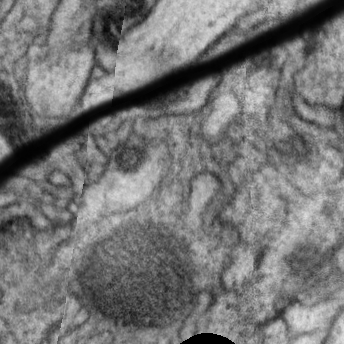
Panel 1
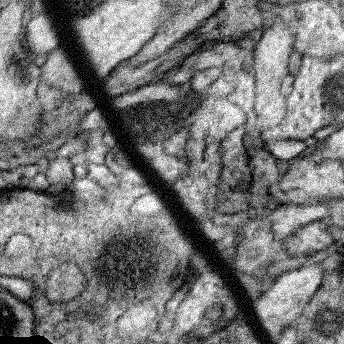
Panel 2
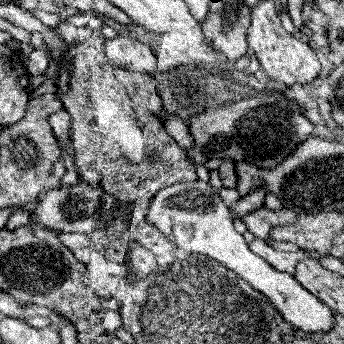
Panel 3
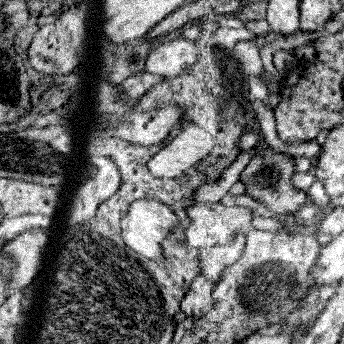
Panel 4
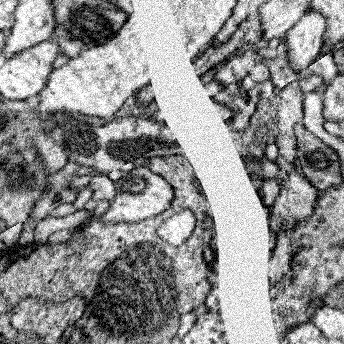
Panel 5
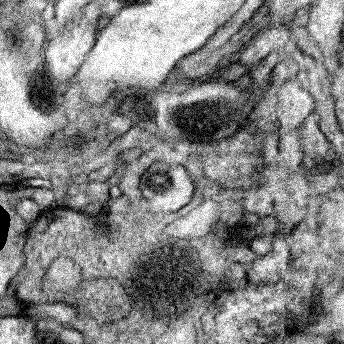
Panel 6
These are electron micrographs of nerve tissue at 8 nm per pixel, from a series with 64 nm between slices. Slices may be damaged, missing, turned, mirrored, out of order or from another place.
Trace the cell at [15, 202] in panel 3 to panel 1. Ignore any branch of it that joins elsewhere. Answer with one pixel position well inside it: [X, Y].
[297, 158]

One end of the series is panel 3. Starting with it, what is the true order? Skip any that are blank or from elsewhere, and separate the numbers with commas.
3, 4, 1, 5, 6, 2

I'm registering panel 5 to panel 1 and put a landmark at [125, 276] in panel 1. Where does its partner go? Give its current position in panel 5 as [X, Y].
[128, 294]

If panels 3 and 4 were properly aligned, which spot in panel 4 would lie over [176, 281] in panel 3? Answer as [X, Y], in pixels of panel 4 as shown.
[108, 252]

